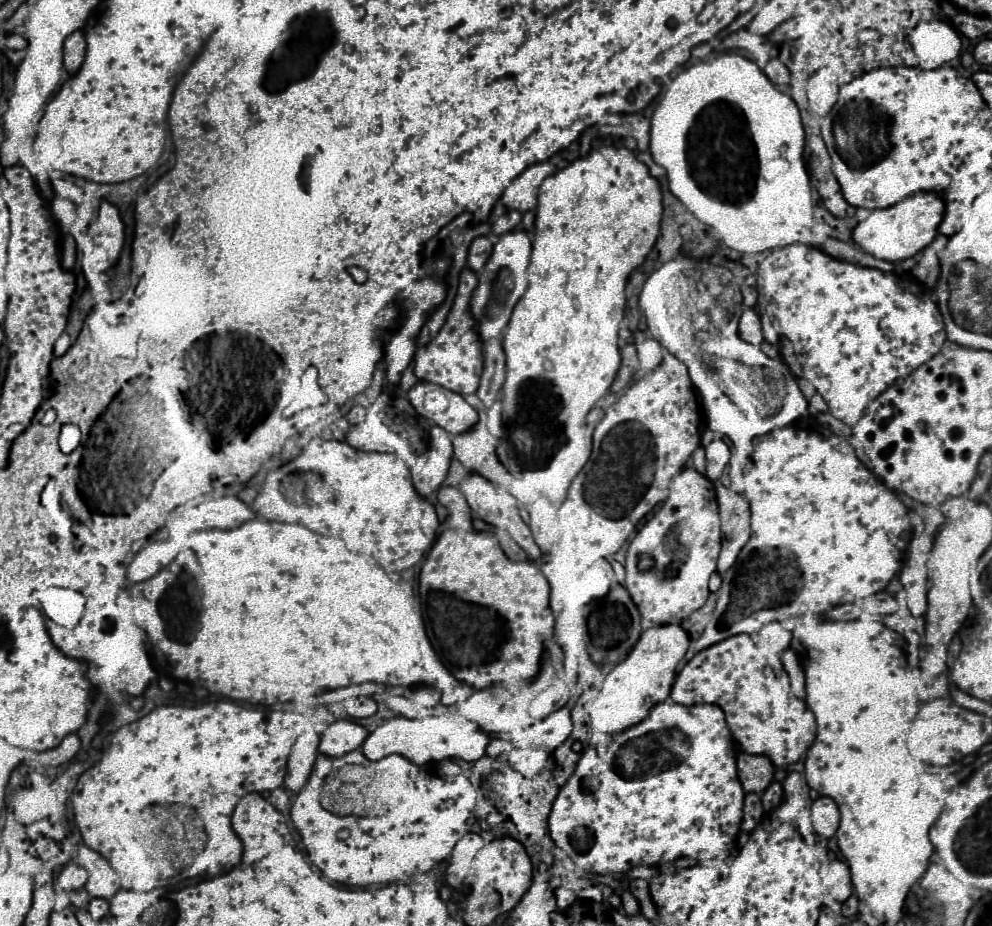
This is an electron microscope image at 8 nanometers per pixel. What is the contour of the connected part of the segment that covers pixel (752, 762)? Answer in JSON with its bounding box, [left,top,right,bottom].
[736,753,774,793]

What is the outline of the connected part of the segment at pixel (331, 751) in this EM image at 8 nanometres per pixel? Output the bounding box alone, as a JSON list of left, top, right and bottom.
[320,719,368,757]

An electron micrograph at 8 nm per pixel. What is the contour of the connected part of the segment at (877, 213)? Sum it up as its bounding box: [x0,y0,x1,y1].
[852,193,944,263]

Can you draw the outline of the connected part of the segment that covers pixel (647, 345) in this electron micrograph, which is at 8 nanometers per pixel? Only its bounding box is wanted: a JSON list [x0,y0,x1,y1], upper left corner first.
[636,339,664,371]

